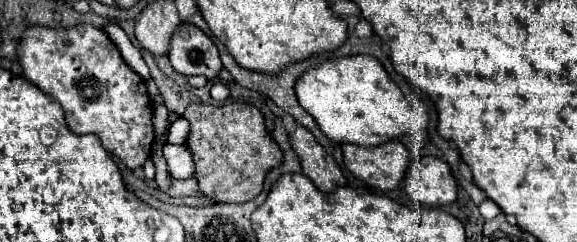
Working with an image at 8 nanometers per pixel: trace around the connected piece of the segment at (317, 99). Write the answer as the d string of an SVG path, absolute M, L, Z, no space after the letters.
M341 56L309 68L301 78L297 78L295 96L315 118L321 132L339 144L351 142L359 146L377 146L405 132L413 132L417 128L425 130L427 126L425 114L419 114L421 102L409 104L373 56Z

